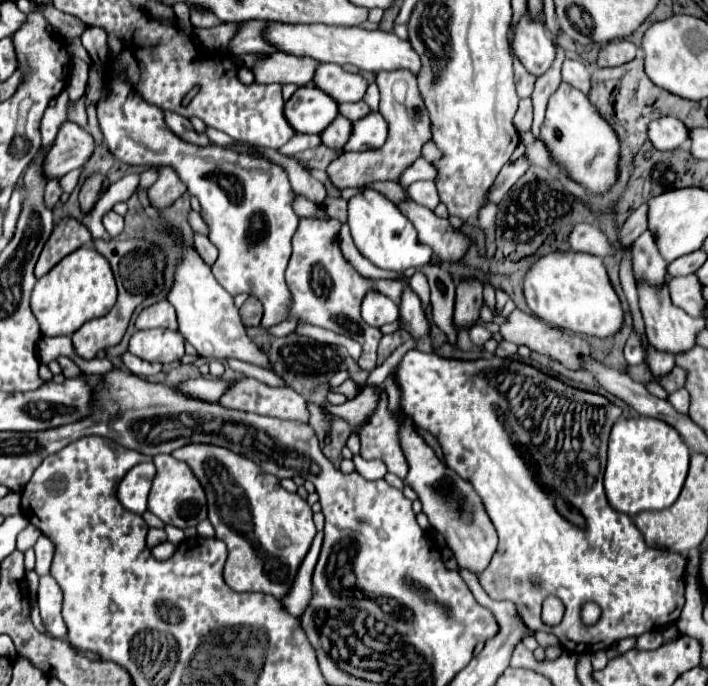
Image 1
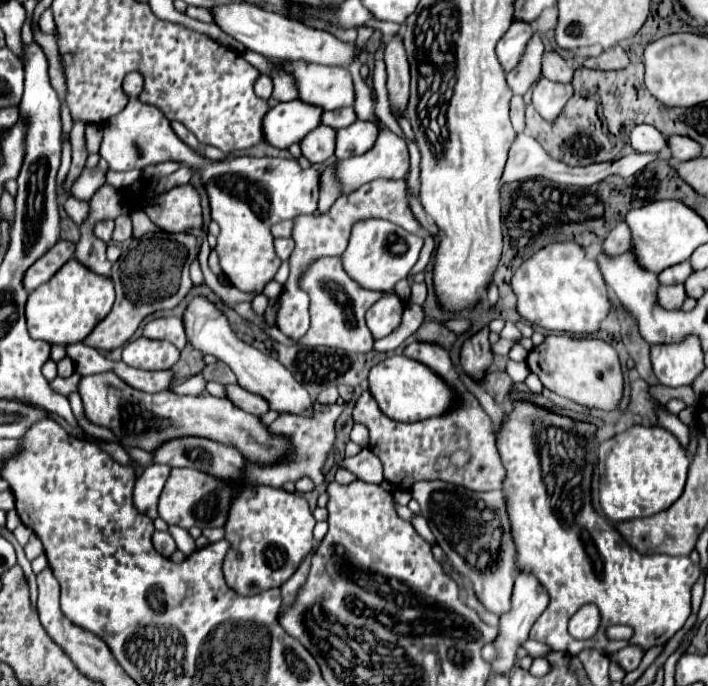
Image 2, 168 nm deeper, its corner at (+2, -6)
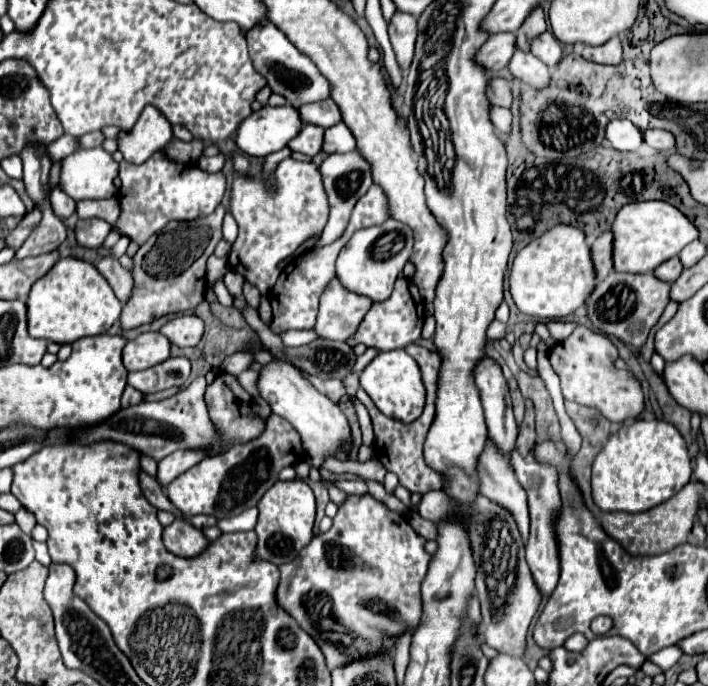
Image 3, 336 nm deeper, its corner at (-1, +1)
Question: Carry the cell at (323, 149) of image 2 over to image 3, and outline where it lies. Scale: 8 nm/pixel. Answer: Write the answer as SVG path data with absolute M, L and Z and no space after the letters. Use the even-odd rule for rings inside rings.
M305 124L305 126L301 128L301 132L289 142L289 148L291 148L293 152L303 152L303 154L307 154L307 156L313 158L313 156L319 154L321 148L323 148L323 134L325 134L323 128Z

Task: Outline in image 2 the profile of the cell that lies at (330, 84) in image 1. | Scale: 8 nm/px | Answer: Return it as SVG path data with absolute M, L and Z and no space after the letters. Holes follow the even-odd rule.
M268 59L274 67L284 69L286 73L292 75L296 87L298 87L298 99L322 107L324 111L334 111L340 107L350 107L354 105L354 85L348 69L344 67L328 67L328 65L318 65L318 63L306 63L306 61L278 61L278 59Z

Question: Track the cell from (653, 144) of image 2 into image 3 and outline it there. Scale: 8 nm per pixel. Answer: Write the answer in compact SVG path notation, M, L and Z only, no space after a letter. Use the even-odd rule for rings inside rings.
M613 120L605 130L607 140L619 152L635 152L643 144L643 130L629 120Z

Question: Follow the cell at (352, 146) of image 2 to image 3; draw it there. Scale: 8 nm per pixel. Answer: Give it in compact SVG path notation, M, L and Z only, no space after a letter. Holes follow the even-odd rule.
M339 122L331 128L325 130L325 142L323 142L323 150L333 154L333 152L351 152L357 148L355 136L351 134L351 130L347 128L345 122Z

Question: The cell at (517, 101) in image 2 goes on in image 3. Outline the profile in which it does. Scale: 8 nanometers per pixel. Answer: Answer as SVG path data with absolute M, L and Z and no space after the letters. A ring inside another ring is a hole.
M493 78L491 86L487 90L487 96L491 100L491 104L495 106L503 106L503 108L511 108L513 102L513 92L511 92L511 82L507 82L505 78Z

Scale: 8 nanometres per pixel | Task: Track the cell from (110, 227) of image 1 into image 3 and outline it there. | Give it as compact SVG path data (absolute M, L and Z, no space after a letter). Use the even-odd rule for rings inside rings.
M87 218L87 220L79 220L75 226L75 234L77 234L77 242L87 246L87 248L99 248L107 234L111 230L111 224L107 224L101 218Z

